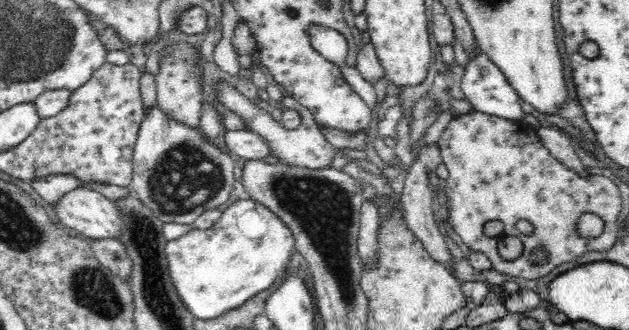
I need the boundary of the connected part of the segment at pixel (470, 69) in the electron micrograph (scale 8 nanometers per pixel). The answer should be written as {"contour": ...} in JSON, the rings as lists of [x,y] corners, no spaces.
{"contour":[[[476,42],[473,45],[475,45],[475,48],[471,52],[467,52],[469,62],[465,66],[460,85],[464,92],[464,98],[473,104],[475,111],[521,122],[526,118],[521,109],[522,98],[501,72],[501,69],[480,49],[480,46]]]}

